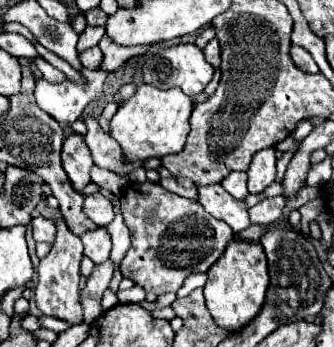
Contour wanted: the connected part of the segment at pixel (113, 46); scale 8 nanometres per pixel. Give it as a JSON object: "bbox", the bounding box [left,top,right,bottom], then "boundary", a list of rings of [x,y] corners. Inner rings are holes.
{"bbox":[98,34,153,72],"boundary":[[[105,34],[98,43],[99,48],[103,52],[101,68],[107,72],[117,71],[127,60],[147,53],[153,46],[153,44],[149,44],[124,47],[107,37]]]}

